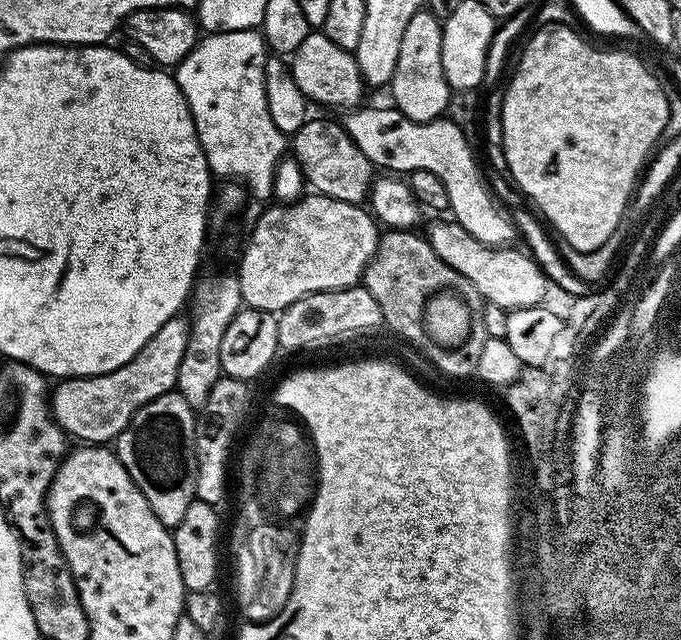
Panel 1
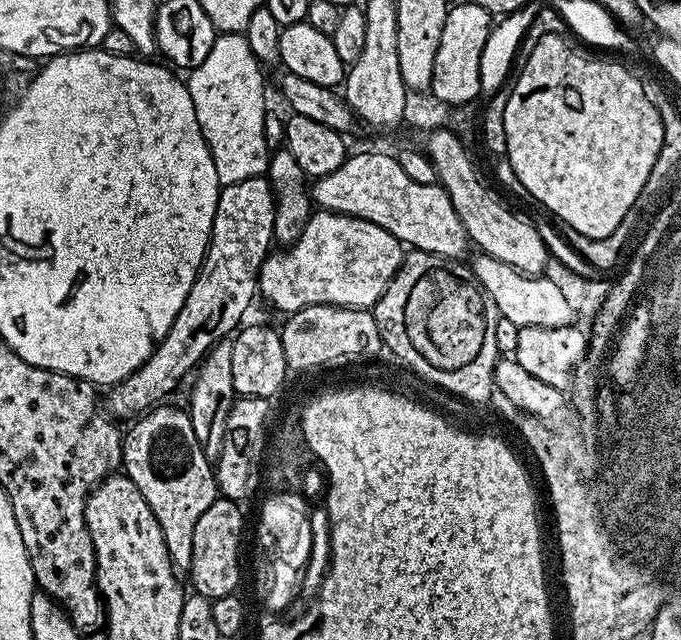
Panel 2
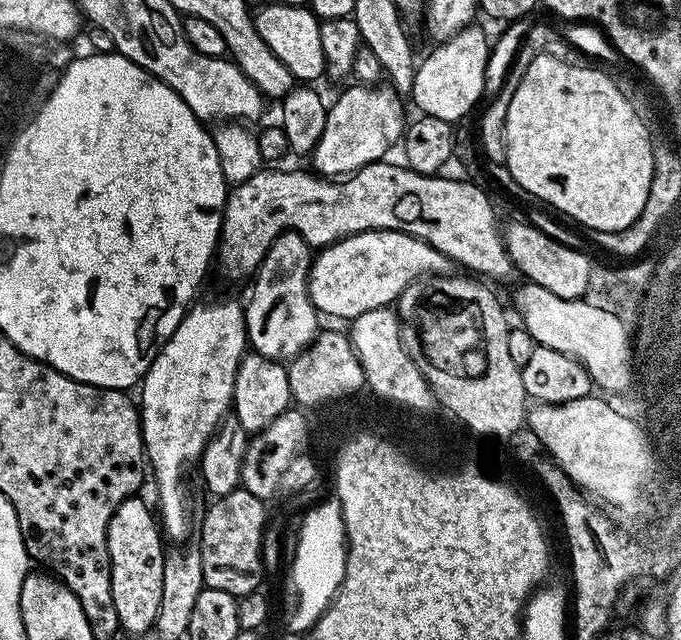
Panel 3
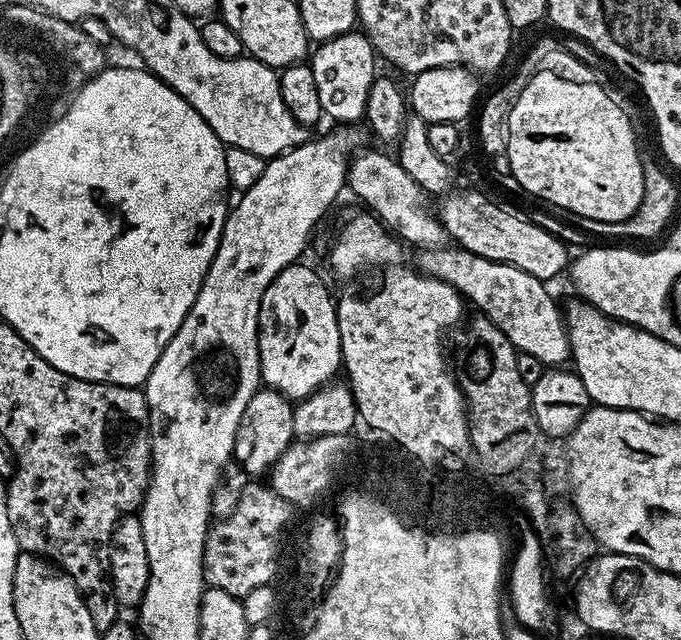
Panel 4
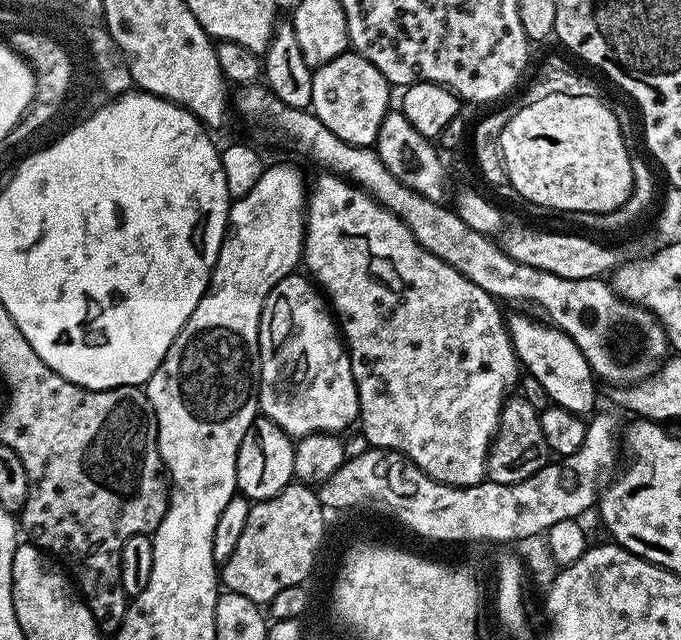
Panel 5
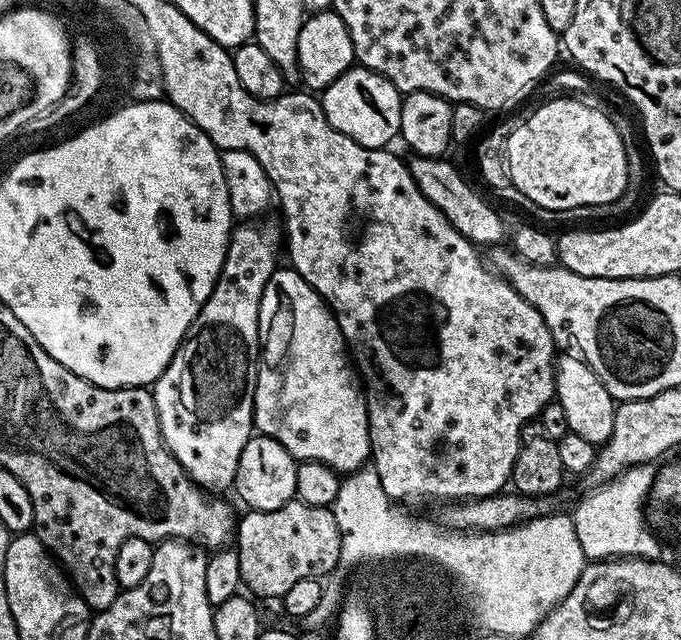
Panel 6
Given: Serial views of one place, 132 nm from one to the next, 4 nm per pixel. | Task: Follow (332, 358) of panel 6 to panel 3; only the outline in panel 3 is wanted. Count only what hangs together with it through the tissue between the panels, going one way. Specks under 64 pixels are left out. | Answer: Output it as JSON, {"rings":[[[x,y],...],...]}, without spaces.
{"rings":[[[287,231],[268,247],[251,281],[252,293],[244,308],[244,325],[251,351],[271,360],[291,361],[318,335],[318,313],[308,293],[308,272],[314,252],[298,232]]]}

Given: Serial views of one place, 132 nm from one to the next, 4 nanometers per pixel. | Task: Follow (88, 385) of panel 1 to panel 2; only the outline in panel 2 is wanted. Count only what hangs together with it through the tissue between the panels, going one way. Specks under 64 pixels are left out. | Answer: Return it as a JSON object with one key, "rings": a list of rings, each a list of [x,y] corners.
{"rings":[[[267,175],[246,178],[246,182],[234,182],[221,187],[218,206],[214,210],[208,249],[200,264],[198,274],[194,278],[194,286],[190,286],[190,294],[186,294],[186,302],[182,310],[178,310],[178,318],[174,318],[170,330],[158,341],[148,361],[138,370],[131,372],[126,379],[119,380],[117,384],[107,389],[106,412],[109,417],[132,415],[135,417],[167,401],[164,399],[175,390],[178,384],[183,382],[184,375],[188,371],[191,373],[219,340],[231,337],[241,327],[240,319],[247,314],[252,299],[257,299],[258,296],[260,262],[268,255],[274,244],[272,231],[274,230],[275,209],[276,197],[272,195],[272,187],[268,185]]]}

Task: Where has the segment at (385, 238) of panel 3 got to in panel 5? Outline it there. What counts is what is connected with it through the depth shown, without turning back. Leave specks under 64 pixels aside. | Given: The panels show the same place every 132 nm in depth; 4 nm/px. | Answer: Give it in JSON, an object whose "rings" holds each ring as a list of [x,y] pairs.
{"rings":[[[528,316],[507,317],[508,332],[512,336],[512,345],[519,357],[523,371],[527,375],[538,378],[542,387],[549,395],[551,403],[558,408],[565,408],[575,416],[588,418],[597,411],[596,384],[597,377],[593,376],[592,368],[586,362],[582,350],[553,324],[543,319],[531,320]]]}

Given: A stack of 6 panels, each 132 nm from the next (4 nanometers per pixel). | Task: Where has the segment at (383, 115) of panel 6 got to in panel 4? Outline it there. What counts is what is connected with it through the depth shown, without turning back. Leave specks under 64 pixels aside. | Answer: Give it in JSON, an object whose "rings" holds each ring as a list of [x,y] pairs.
{"rings":[[[353,30],[333,40],[325,40],[317,48],[320,49],[311,53],[310,63],[324,116],[336,120],[332,122],[340,126],[352,126],[363,121],[366,94],[370,94],[370,86],[378,75],[378,57],[372,43],[363,31]]]}

